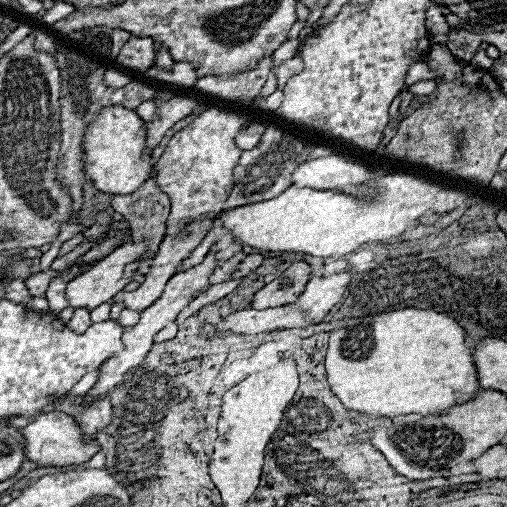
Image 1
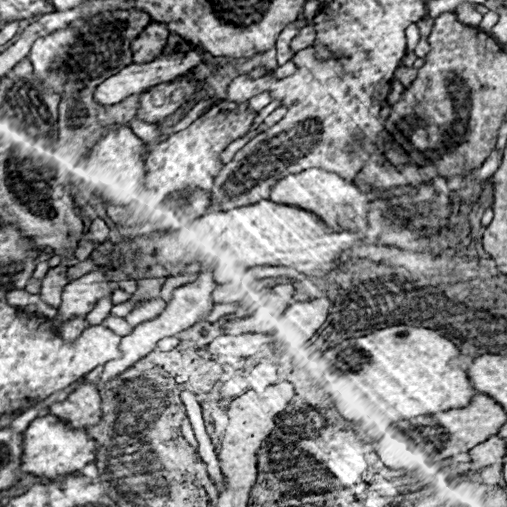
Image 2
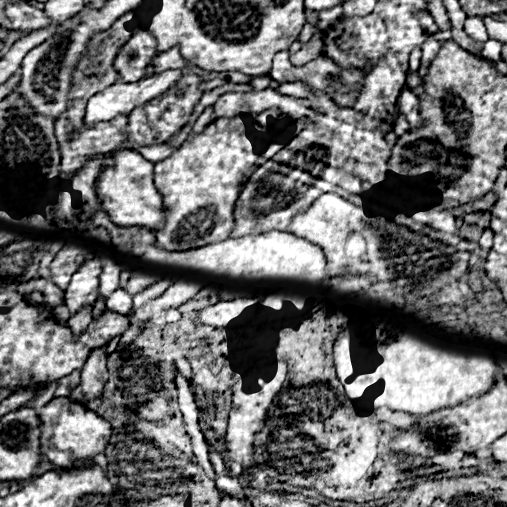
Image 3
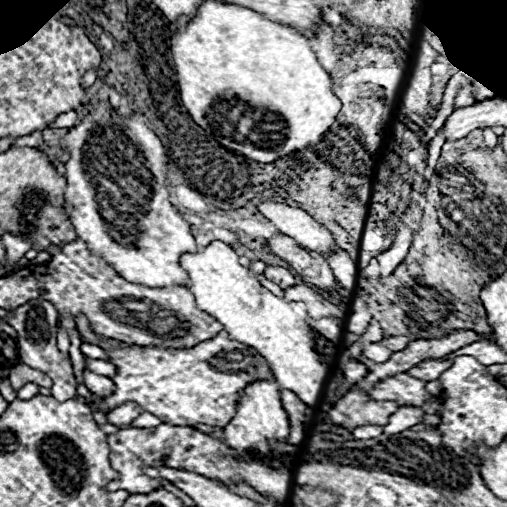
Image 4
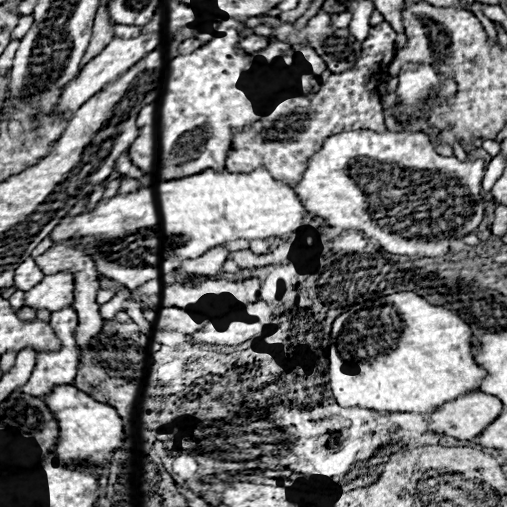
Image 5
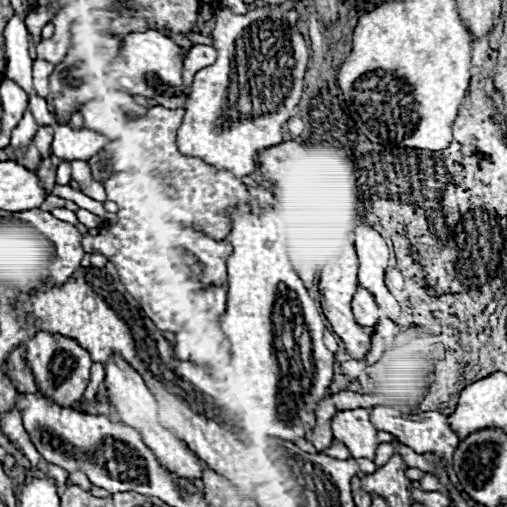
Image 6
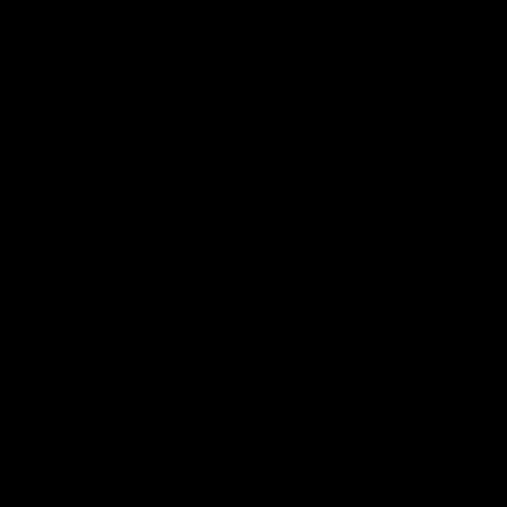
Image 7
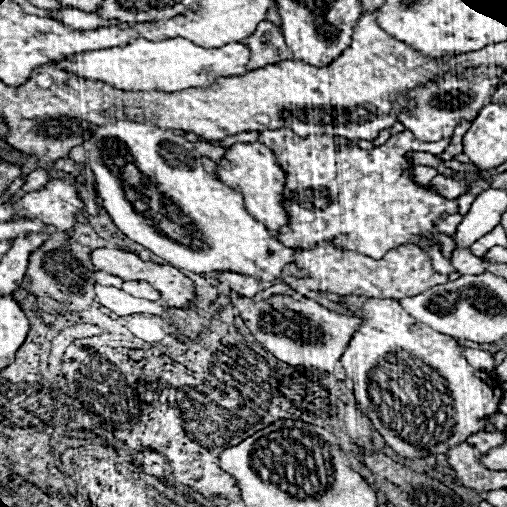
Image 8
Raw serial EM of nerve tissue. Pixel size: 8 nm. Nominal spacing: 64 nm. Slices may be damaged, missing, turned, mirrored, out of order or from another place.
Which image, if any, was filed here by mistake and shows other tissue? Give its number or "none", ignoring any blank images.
none

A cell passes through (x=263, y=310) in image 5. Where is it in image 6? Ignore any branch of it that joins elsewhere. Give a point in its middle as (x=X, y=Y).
(x=373, y=250)

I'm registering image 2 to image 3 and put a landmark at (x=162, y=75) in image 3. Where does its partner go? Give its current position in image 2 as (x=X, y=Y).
(x=173, y=61)

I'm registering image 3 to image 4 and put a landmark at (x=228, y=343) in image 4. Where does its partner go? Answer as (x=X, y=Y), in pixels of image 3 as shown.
(x=223, y=225)

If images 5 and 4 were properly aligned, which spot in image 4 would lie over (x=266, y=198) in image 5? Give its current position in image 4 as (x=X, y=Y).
(x=215, y=287)

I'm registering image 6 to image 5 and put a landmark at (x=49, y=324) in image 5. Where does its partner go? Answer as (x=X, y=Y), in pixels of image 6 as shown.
(x=387, y=432)

